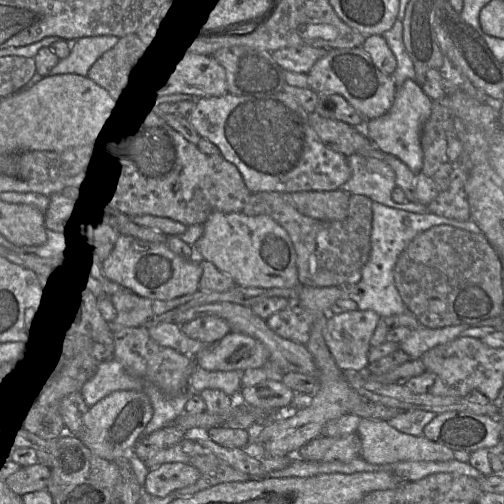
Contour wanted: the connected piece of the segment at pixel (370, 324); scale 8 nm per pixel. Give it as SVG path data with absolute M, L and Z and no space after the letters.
M372 310L332 314L325 328L325 342L338 367L366 372L370 340L380 316Z

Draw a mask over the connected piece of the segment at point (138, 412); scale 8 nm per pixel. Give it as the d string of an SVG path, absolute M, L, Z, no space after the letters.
M114 391L90 407L83 419L83 443L95 455L114 462L118 458L127 458L135 454L137 441L144 436L150 423L153 408L149 397L139 391Z

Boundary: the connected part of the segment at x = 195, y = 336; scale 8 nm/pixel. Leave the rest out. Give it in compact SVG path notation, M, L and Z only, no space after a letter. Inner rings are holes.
M215 316L197 317L185 322L180 327L189 338L206 344L217 343L231 331L224 319Z

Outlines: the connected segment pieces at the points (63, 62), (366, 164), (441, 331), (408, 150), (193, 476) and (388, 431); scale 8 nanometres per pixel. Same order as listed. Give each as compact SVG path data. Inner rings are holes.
M100 35L73 40L70 54L59 60L50 75L73 73L86 76L93 63L106 51L115 46L119 37Z
M360 154L347 157L351 169L351 177L342 185L341 190L368 197L373 202L385 206L424 214L429 213L427 206L419 203L398 203L392 199L392 191L396 187L395 172L385 162Z
M423 325L411 331L410 336L400 344L400 349L413 359L422 359L422 356L438 345L452 340L466 337L462 333L471 325L458 325L445 328L432 329Z
M407 79L396 91L390 110L379 118L366 120L364 134L381 150L404 162L415 174L422 171L421 133L431 115L431 99L414 81Z
M166 463L150 470L143 489L152 496L163 498L193 485L200 476L200 471L194 466L185 463Z
M362 418L357 433L361 440L361 457L371 464L391 464L400 461L450 461L455 459L454 450L422 436L413 436L398 431L384 420Z

